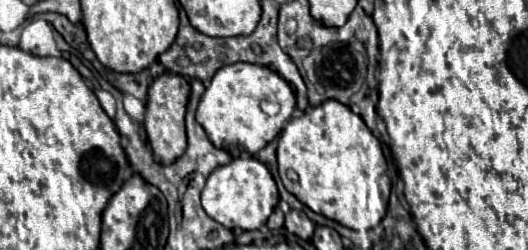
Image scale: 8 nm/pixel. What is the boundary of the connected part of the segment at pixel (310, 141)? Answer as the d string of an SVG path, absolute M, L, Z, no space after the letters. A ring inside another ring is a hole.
M324 100L324 104L314 106L304 112L300 118L292 118L282 136L278 140L278 172L288 192L292 192L302 204L310 210L324 214L330 220L340 222L352 230L368 230L374 228L386 215L388 200L391 192L391 180L388 177L387 162L384 160L378 138L368 130L358 114L354 114L348 106L338 100ZM294 168L298 180L292 182L284 172Z

